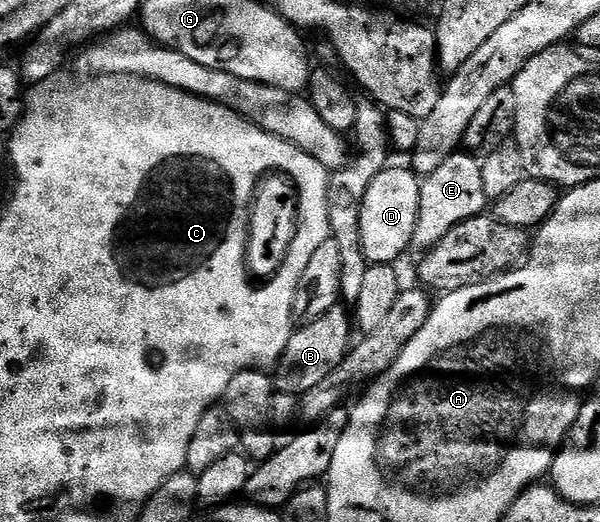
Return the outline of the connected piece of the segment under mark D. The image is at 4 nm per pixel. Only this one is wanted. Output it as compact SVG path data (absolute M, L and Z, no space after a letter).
M390 165L371 180L367 196L363 196L363 212L359 212L359 236L363 256L374 266L400 263L405 253L410 253L415 224L419 216L419 196L422 179L412 169Z

